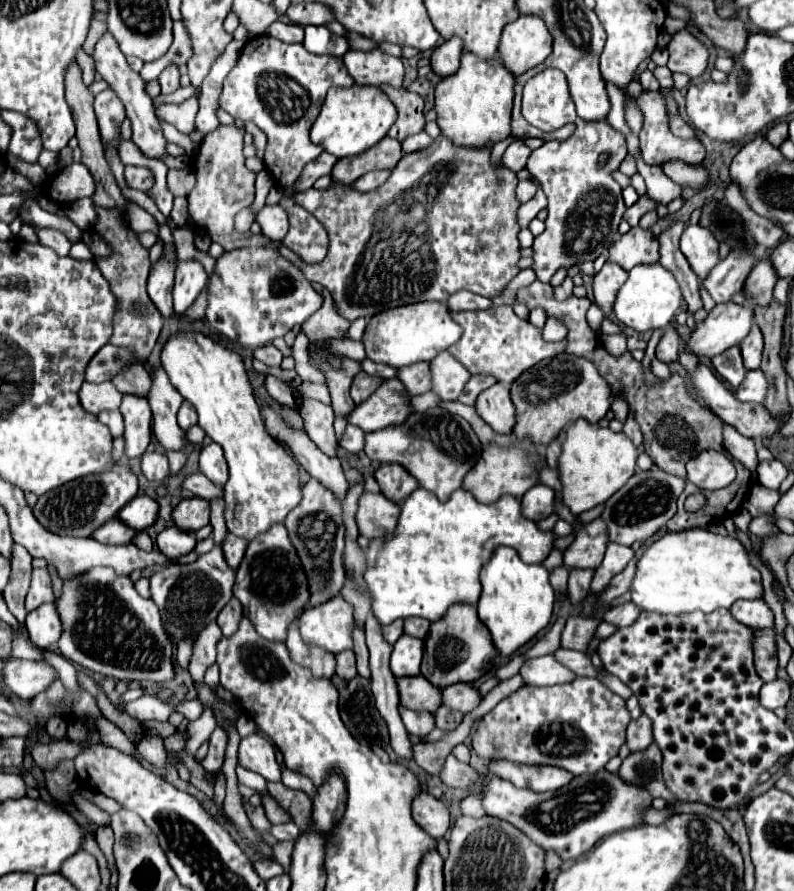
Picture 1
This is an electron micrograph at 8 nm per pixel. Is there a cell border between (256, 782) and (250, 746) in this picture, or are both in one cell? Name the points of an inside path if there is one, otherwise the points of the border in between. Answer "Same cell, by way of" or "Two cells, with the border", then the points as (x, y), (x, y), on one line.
Two cells, with the border (238, 764), (243, 765), (245, 769), (250, 769), (251, 771), (258, 773), (260, 776), (264, 777), (264, 780), (267, 780), (268, 782)

